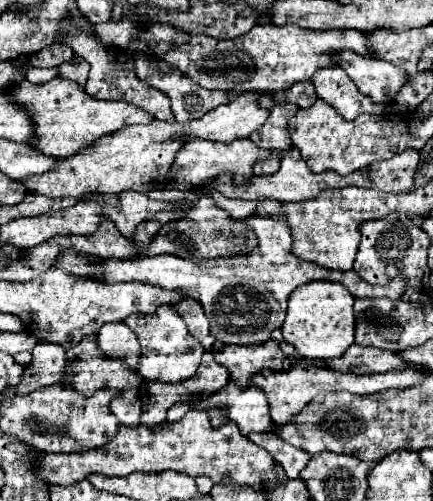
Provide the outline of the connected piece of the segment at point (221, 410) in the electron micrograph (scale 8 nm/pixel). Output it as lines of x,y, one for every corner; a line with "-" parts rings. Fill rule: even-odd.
211,407
211,409
205,409
205,411
207,411
207,415
209,415
211,427
215,427
215,429
221,427
225,421
229,421
225,407

